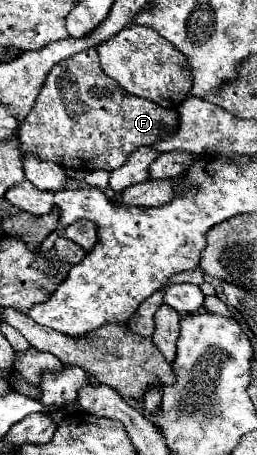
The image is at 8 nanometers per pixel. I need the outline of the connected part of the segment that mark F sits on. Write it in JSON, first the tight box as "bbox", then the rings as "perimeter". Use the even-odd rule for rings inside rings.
{"bbox":[19,48,179,170],"perimeter":[[[95,48],[57,62],[19,128],[19,152],[73,170],[111,170],[139,146],[151,146],[179,128],[179,114],[151,100],[125,94],[101,66]]]}

